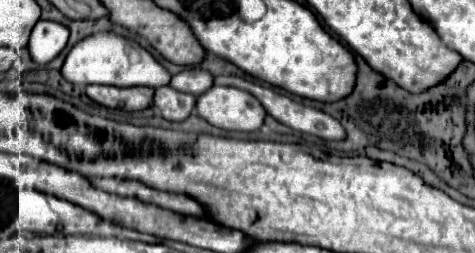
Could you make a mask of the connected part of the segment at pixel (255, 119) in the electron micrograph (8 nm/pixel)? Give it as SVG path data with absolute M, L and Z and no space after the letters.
M212 86L198 96L198 114L212 126L236 132L256 132L266 118L264 106L240 88Z

